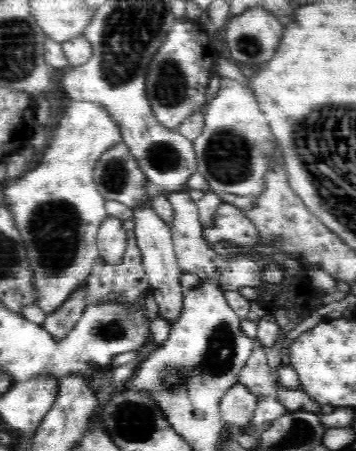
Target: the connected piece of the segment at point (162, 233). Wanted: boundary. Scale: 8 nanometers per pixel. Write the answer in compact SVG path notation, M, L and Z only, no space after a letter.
M150 205L145 209L135 211L134 214L135 227L133 231L140 249L141 263L148 277L148 287L155 297L155 303L157 303L157 319L165 321L167 327L173 330L173 325L177 325L177 321L181 319L181 313L183 313L186 290L183 289L183 283L181 283L183 270L177 262L172 230L165 228L165 224L153 213Z

